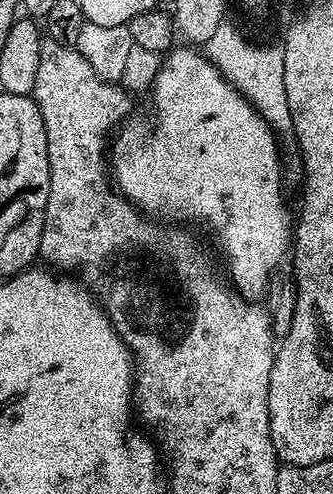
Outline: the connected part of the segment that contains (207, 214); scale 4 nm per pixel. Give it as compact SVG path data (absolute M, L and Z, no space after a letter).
M197 48L178 49L165 54L161 62L158 74L152 86L154 93L154 131L144 134L140 133L128 138L119 153L115 163L112 163L112 179L120 193L131 204L137 205L139 210L150 213L183 213L192 221L199 221L202 225L214 229L218 236L218 245L222 248L222 253L226 256L226 265L230 268L229 280L237 292L243 294L248 299L258 299L267 292L267 285L274 269L283 264L282 256L287 256L292 245L292 213L286 210L286 201L282 198L282 173L278 170L278 141L270 124L255 111L254 106L223 77L212 62L210 62Z

